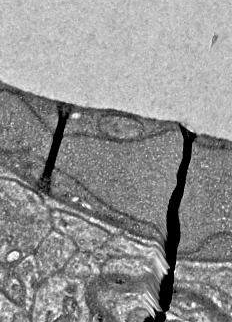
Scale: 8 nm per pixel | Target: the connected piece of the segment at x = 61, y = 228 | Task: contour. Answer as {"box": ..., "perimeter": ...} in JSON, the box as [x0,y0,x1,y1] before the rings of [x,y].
{"box":[51,210,111,253],"perimeter":[[[52,210],[51,219],[53,229],[70,237],[78,250],[85,253],[104,247],[111,237],[101,227],[60,210]]]}

